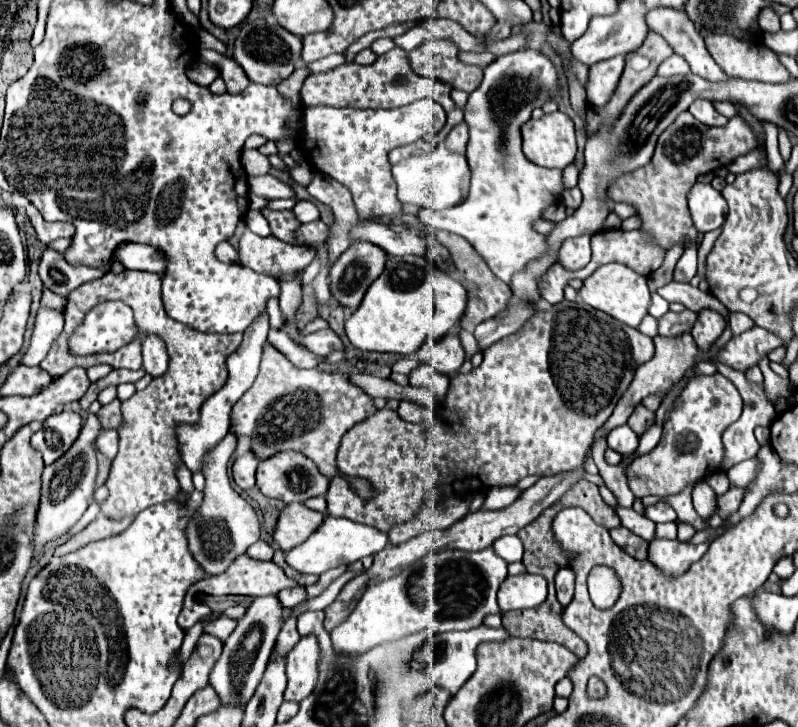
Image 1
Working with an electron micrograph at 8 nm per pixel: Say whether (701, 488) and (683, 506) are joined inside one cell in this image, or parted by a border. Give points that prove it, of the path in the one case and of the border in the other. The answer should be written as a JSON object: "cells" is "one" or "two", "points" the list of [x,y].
{"cells":"two","points":[[695,483],[694,489],[691,493],[692,504],[694,505],[694,510],[696,510],[696,512],[702,517],[702,520],[707,521]]}

